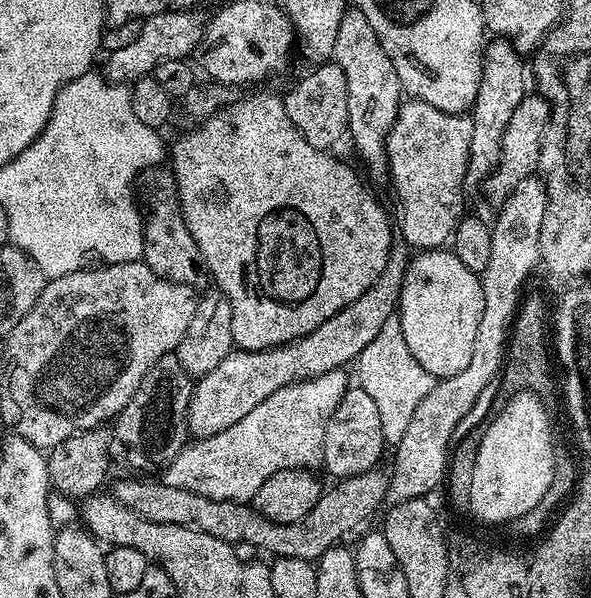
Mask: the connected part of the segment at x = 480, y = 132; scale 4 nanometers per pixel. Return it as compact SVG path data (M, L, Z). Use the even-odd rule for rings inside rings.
M496 37L491 41L488 41L483 48L481 84L479 85L479 91L475 97L475 102L469 111L469 117L473 124L473 136L469 140L469 164L467 165L465 180L463 181L464 187L466 187L468 191L478 191L497 168L499 157L501 156L501 136L505 136L505 127L509 125L509 119L513 116L514 110L517 109L517 104L521 104L524 93L529 86L528 79L527 82L523 79L523 70L525 74L524 55L515 50L513 44L507 41L506 38Z

